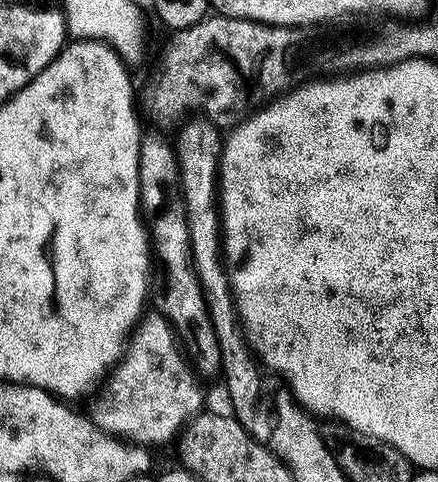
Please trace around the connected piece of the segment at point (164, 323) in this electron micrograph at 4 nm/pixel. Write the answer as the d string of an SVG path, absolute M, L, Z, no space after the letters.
M145 313L133 329L115 370L108 375L106 385L103 387L104 395L97 400L96 407L90 411L90 417L96 426L105 430L107 434L115 434L117 437L126 438L131 442L141 444L168 442L172 437L175 439L185 429L186 424L205 409L204 390L200 387L195 373L197 374L197 371L193 369L189 359L182 353L177 335L169 326L168 321L164 319L163 314Z

